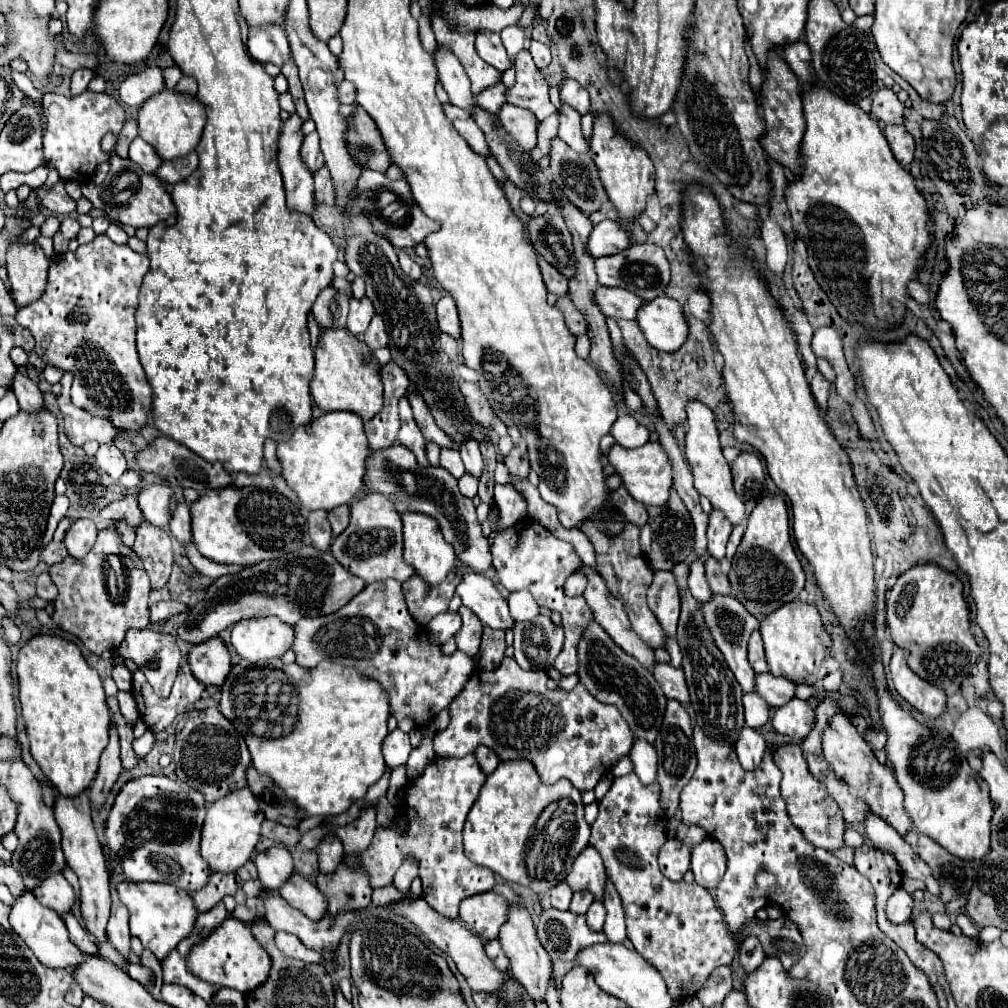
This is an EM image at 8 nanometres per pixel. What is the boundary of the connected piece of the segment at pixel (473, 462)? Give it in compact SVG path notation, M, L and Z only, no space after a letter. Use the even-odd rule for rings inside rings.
M475 440L463 442L459 452L461 452L461 460L465 464L465 472L471 474L473 478L479 478L481 472L483 472L483 458L481 458L481 452L479 452L479 444Z

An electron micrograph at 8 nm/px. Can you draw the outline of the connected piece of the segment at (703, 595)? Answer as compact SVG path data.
M697 558L697 560L691 560L691 572L689 572L689 590L691 594L697 598L697 602L709 602L713 592L707 584L707 576L705 576L705 568L703 568L703 562Z

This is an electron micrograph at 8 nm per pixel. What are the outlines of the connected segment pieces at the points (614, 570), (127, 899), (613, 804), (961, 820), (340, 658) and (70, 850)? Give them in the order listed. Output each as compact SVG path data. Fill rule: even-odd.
M587 522L585 526L581 526L581 530L587 534L587 538L591 540L593 548L595 548L595 554L597 554L597 566L599 566L599 572L605 580L605 584L609 586L611 594L621 600L621 604L625 606L627 614L629 614L629 620L631 620L631 626L633 630L653 648L665 648L665 640L667 640L667 634L663 632L661 624L657 622L655 614L649 610L647 606L647 600L645 600L645 594L647 594L647 588L651 586L653 582L653 570L649 570L649 562L647 558L643 556L641 548L639 548L639 530L637 526L625 522L625 530L619 534L619 536L607 536L605 532L601 532L595 522Z
M119 882L117 892L121 902L129 908L129 928L131 936L137 936L143 944L143 948L149 948L157 960L165 960L171 950L177 948L177 944L187 938L193 930L193 924L197 920L199 910L195 908L195 902L189 892L177 890L169 884L133 884L133 882Z
M633 772L615 778L609 792L597 802L599 816L591 824L589 844L597 848L607 874L617 886L625 910L627 938L663 974L671 998L683 1002L697 994L717 966L733 964L737 942L727 932L715 898L703 886L697 882L671 882L661 874L657 854L667 840L667 818L665 812L661 814L659 794L657 782L643 786Z
M885 690L879 692L879 712L887 734L889 760L895 764L895 778L905 792L905 808L921 834L929 834L935 842L945 846L961 860L981 860L989 852L993 804L989 788L971 770L967 758L959 752L957 744L923 728L915 718L901 710Z
M381 580L369 584L339 612L319 618L301 618L295 624L293 650L297 664L315 668L321 660L353 666L373 680L381 682L389 694L391 714L397 718L403 732L427 726L453 698L463 690L477 664L471 656L457 650L451 656L443 654L439 644L433 644L425 628L413 622L403 598L399 580Z
M75 796L75 798L57 798L55 802L55 818L57 824L63 832L63 854L67 864L73 868L73 872L79 878L79 886L81 886L81 896L79 896L79 904L81 904L81 914L85 920L85 928L99 940L107 940L107 918L109 918L109 908L111 908L111 896L109 896L109 870L107 870L107 862L103 856L103 848L97 840L93 822L91 822L91 808L89 808L89 798L85 796Z

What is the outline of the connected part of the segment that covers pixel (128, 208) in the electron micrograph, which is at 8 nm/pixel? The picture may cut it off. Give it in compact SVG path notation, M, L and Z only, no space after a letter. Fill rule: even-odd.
M113 156L113 158L111 158L111 170L109 170L105 182L101 184L101 188L99 188L97 184L93 184L93 182L85 182L85 186L83 186L83 196L93 204L93 208L103 210L109 220L113 220L113 222L117 222L117 224L129 224L129 226L133 226L133 228L143 228L143 226L145 226L145 228L151 228L151 226L155 226L157 222L167 222L167 226L173 226L175 214L177 214L175 204L173 204L173 200L171 200L171 194L165 192L163 182L161 182L157 176L143 174L143 170L141 170L135 162L131 162L129 158L123 160L123 158L119 158L119 156ZM125 172L135 172L135 174L139 176L139 186L131 192L127 204L119 204L119 198L117 198L111 190L113 190L113 184L119 180L119 176L125 174Z

